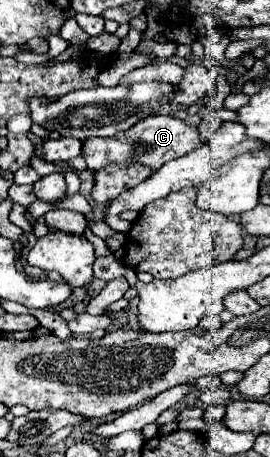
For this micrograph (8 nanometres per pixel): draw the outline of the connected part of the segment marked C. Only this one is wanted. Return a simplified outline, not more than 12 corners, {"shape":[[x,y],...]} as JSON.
{"shape":[[149,116],[83,144],[87,168],[139,160],[151,168],[203,144],[197,126]]}

